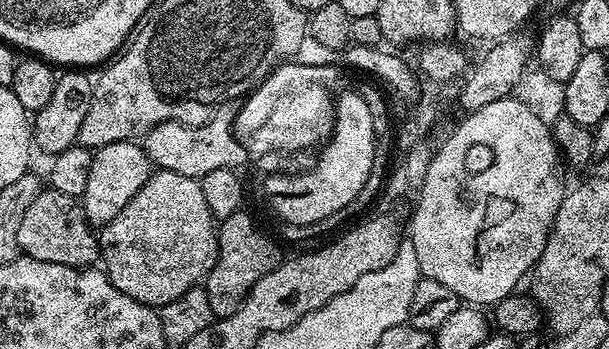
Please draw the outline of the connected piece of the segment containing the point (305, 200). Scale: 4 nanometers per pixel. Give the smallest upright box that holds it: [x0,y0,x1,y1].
[264,91,376,225]

